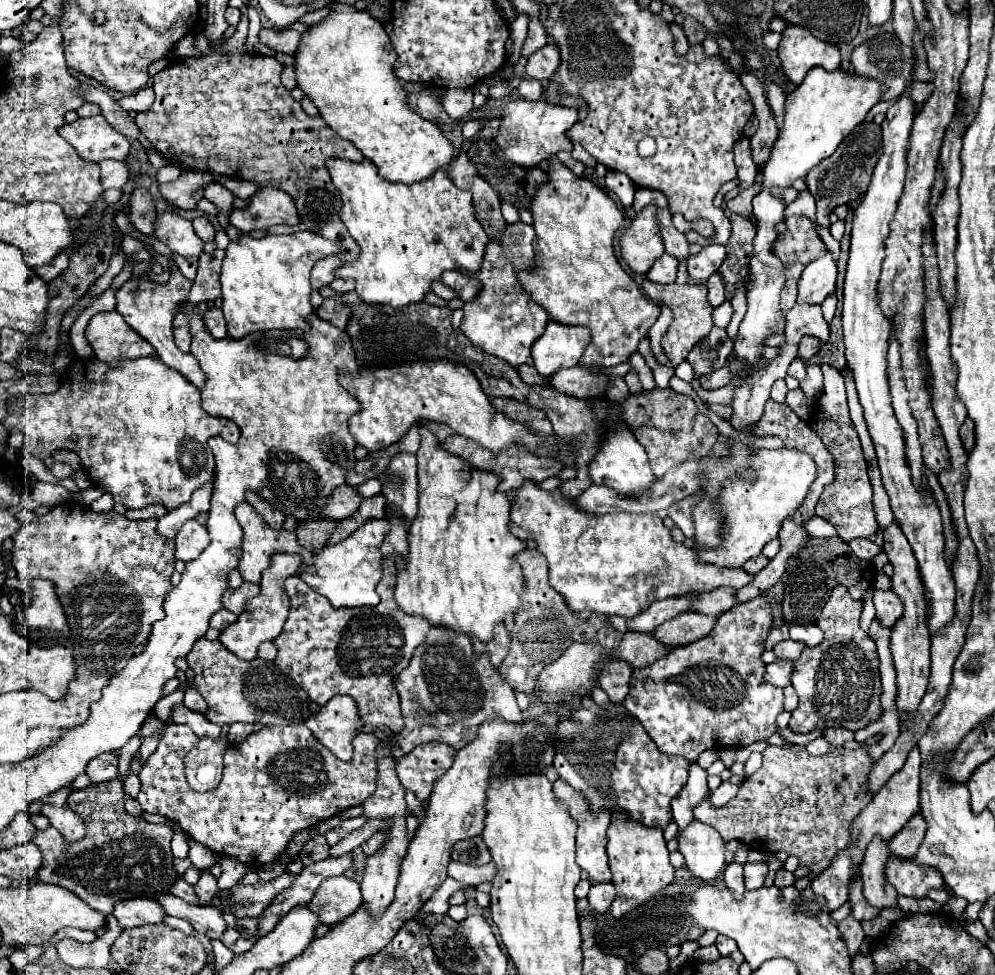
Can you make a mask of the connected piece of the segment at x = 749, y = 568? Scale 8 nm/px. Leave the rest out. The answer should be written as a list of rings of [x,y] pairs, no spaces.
[[[756,556],[756,558],[752,558],[752,560],[748,560],[748,562],[744,562],[744,570],[748,572],[748,574],[756,574],[756,572],[760,572],[764,566],[768,564],[768,558],[766,556]]]

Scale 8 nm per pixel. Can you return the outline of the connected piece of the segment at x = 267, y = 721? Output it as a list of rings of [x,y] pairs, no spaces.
[[[204,636],[196,640],[192,652],[186,656],[186,662],[196,674],[192,686],[196,686],[198,692],[208,702],[208,720],[218,726],[226,726],[232,722],[248,722],[248,724],[258,724],[258,726],[288,726],[288,724],[304,724],[310,716],[308,694],[290,676],[284,676],[284,672],[280,672],[280,668],[276,668],[274,662],[268,662],[262,658],[244,662],[232,652],[228,652],[220,644],[220,640],[206,640]]]

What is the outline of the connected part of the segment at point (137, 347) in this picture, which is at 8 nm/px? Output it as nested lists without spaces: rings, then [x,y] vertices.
[[[118,312],[96,314],[86,328],[86,340],[94,348],[94,356],[112,366],[124,360],[156,356],[154,348]]]

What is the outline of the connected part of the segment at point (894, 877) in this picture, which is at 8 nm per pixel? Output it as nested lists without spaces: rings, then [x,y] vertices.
[[[888,858],[886,878],[888,884],[892,884],[900,896],[910,896],[910,898],[924,898],[930,890],[944,888],[940,872],[936,872],[934,868],[928,870],[918,868],[914,860]]]

